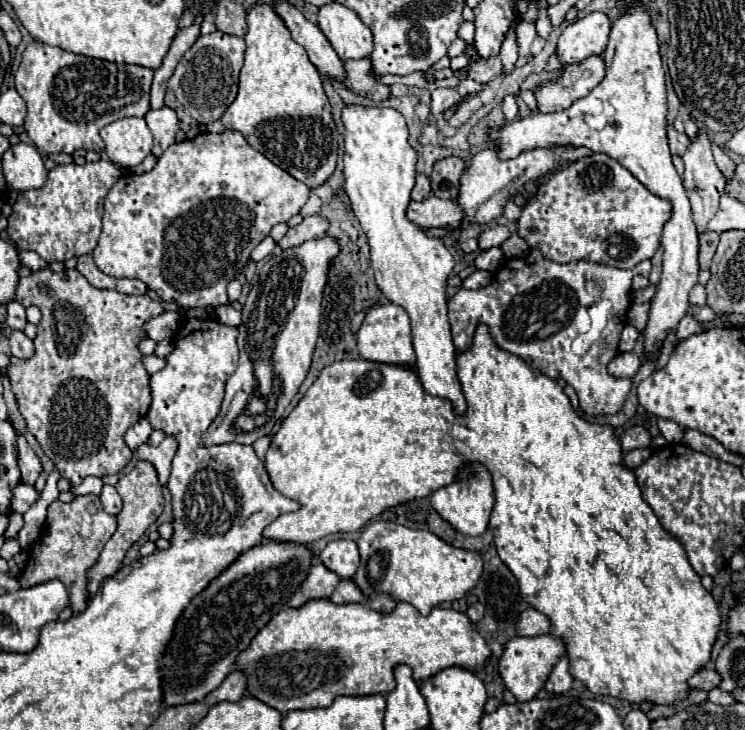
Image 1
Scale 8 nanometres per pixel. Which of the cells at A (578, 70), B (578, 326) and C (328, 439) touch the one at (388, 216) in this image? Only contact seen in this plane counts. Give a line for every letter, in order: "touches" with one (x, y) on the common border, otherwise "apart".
A: apart
B: touches (450, 326)
C: touches (444, 397)

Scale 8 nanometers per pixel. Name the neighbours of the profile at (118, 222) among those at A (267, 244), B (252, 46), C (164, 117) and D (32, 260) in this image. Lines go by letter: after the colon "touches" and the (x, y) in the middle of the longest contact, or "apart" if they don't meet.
A: touches (257, 245)
B: touches (269, 159)
C: touches (166, 149)
D: apart

